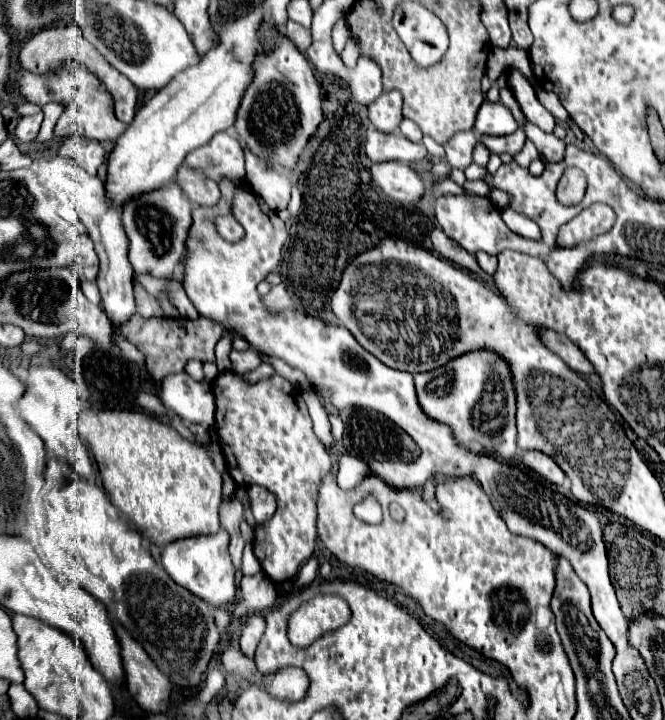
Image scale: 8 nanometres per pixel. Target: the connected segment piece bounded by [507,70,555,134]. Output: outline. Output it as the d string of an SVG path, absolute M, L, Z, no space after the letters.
M509 70L509 74L507 74L507 84L509 84L515 100L519 102L525 118L527 118L531 124L539 126L543 132L551 134L553 128L555 128L555 118L551 116L549 110L545 110L545 108L541 106L541 102L537 100L535 90L533 90L533 86L529 84L529 80L525 80L525 76L523 76L521 72Z

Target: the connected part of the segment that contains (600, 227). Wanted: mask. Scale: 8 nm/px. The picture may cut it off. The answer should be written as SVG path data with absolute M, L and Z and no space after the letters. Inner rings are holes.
M591 204L585 208L579 216L569 220L559 228L557 242L561 246L577 246L585 240L593 240L595 236L601 236L609 232L615 224L615 212L607 204Z

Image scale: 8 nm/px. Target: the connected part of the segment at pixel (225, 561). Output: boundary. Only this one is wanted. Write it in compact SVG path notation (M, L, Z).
M219 530L209 536L191 536L177 542L171 542L163 548L161 564L165 572L173 578L175 584L183 586L197 598L205 600L215 608L223 608L225 604L233 604L235 600L235 570L229 560L229 534L227 530Z

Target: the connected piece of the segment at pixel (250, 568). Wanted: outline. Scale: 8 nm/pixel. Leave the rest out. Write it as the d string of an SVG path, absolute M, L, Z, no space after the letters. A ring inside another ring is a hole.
M247 542L245 552L243 552L243 574L257 574L257 572L261 572L261 568L259 568L259 560L257 560L255 554L253 554L251 542Z

